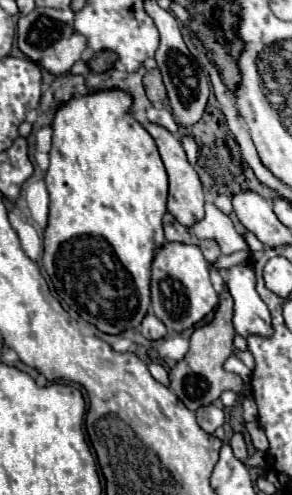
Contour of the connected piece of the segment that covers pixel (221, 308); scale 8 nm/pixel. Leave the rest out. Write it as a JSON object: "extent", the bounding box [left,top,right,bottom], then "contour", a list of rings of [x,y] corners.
{"extent":[169,286,245,410],"contour":[[[223,286],[221,294],[219,294],[219,306],[215,310],[213,320],[209,324],[205,324],[203,328],[197,328],[191,334],[191,346],[189,346],[187,356],[169,370],[173,392],[191,410],[197,410],[199,406],[207,406],[207,404],[215,402],[223,390],[233,390],[237,394],[245,392],[243,380],[237,374],[223,370],[223,362],[233,354],[235,330],[233,330],[231,318],[233,318],[233,298],[227,290],[227,286]]]}

